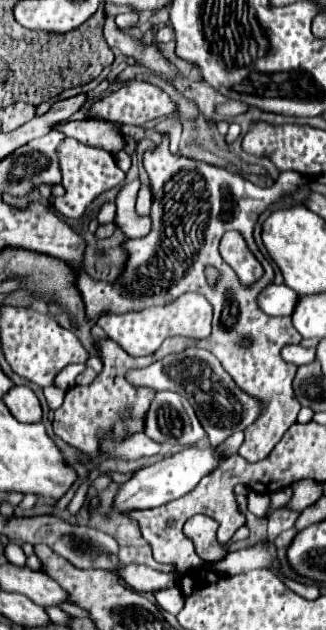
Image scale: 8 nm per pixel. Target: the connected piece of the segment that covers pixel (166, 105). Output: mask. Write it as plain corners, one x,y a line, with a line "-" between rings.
131,81
91,105
89,117
103,117
119,121
121,125
145,125
159,117
171,117
177,111
177,103
159,87
147,81

